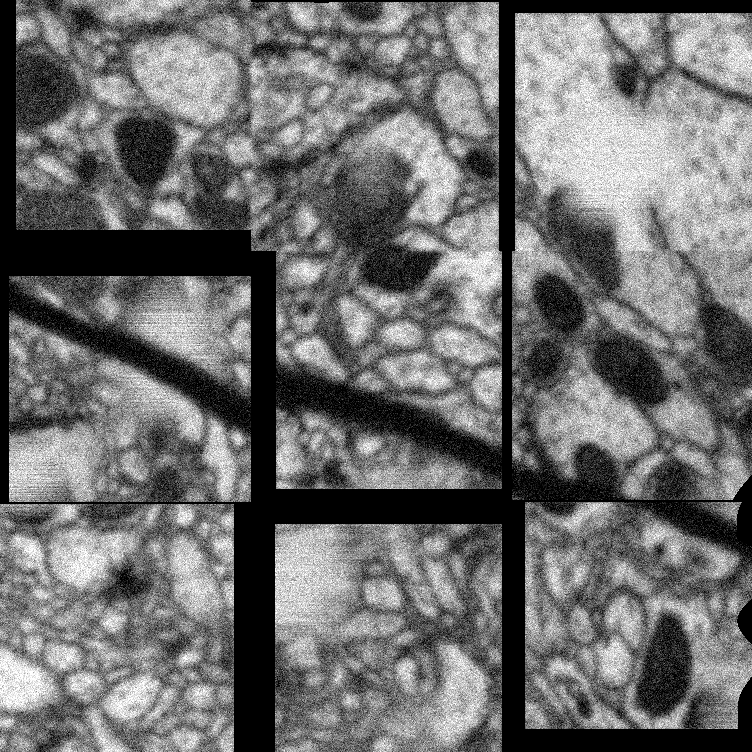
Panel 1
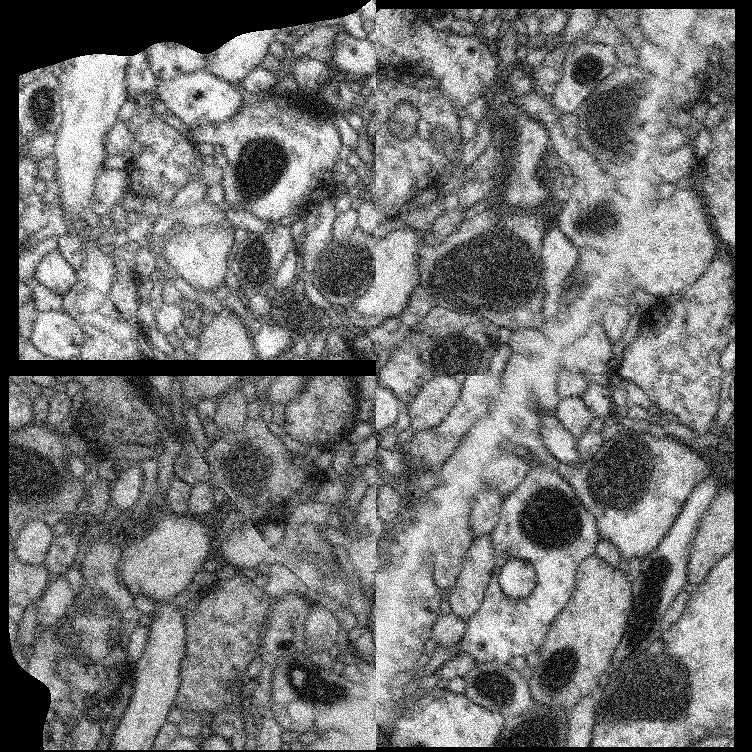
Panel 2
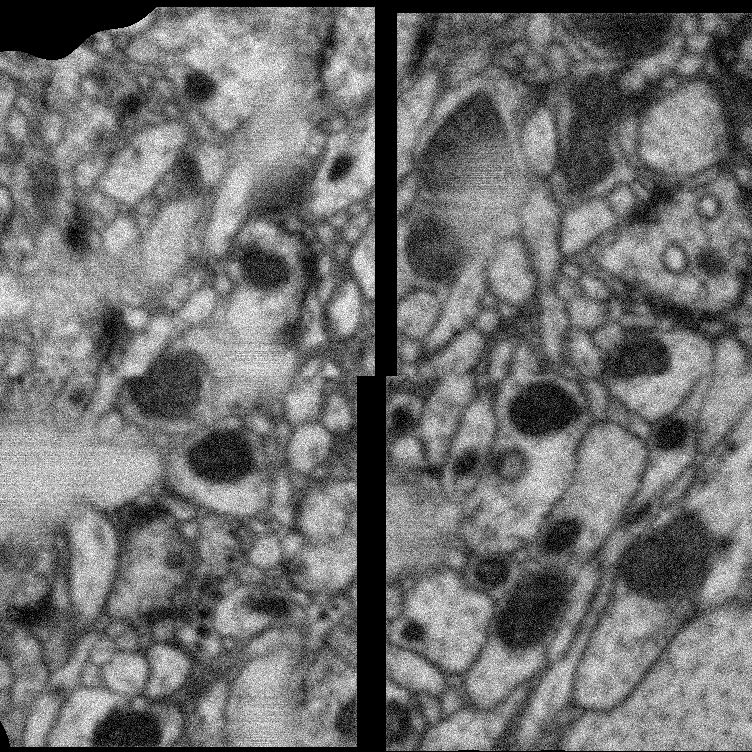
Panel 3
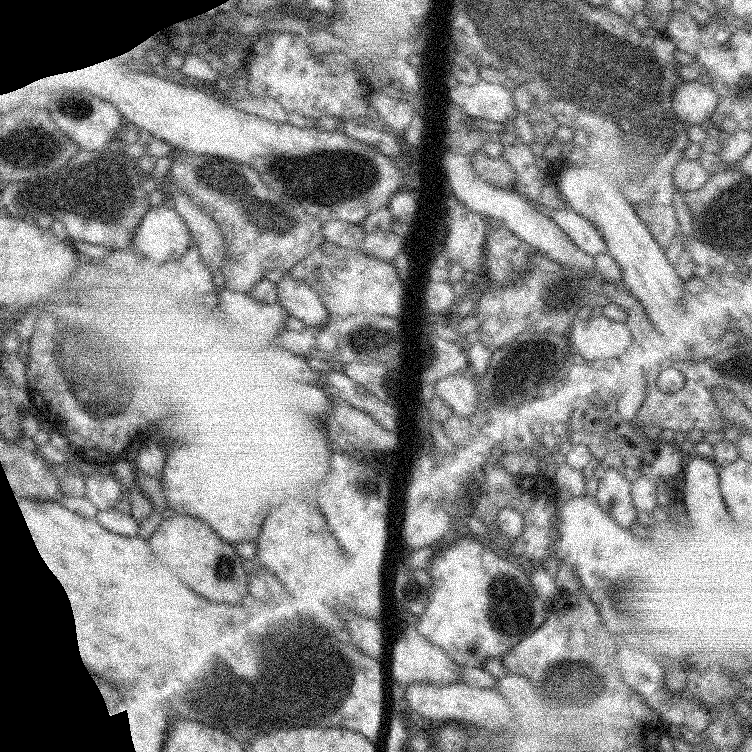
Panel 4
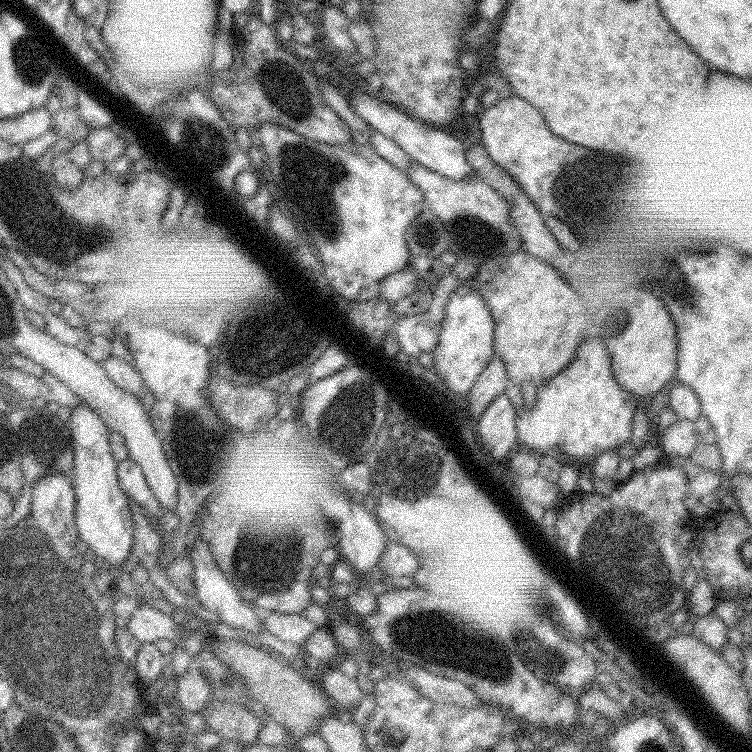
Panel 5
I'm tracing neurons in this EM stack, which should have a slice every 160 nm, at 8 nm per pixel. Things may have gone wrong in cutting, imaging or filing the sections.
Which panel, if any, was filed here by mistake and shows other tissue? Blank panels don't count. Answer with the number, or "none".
none

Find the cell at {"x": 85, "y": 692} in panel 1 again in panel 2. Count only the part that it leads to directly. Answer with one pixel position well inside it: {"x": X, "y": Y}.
{"x": 57, "y": 275}

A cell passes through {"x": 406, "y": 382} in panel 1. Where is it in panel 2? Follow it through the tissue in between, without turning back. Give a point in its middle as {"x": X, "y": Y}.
{"x": 448, "y": 545}

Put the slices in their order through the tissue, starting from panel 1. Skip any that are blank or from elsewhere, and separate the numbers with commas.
1, 2, 3, 4, 5

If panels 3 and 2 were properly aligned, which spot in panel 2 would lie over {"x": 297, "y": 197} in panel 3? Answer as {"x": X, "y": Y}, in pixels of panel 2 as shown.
{"x": 361, "y": 279}

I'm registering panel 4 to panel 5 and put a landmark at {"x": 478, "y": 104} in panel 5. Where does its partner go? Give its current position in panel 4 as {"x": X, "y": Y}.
{"x": 401, "y": 747}

